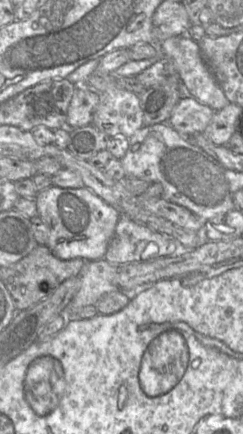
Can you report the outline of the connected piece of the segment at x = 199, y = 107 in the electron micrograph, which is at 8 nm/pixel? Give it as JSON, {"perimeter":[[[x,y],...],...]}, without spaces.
{"perimeter":[[[190,95],[181,97],[167,123],[184,137],[203,133],[214,110]]]}

